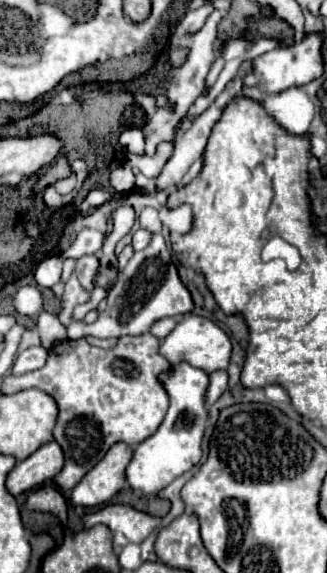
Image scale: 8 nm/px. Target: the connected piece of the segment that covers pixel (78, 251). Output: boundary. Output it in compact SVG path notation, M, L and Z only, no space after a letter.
M83 229L79 231L77 239L71 243L71 247L63 253L63 259L79 259L83 255L93 255L103 245L103 233L97 229Z

